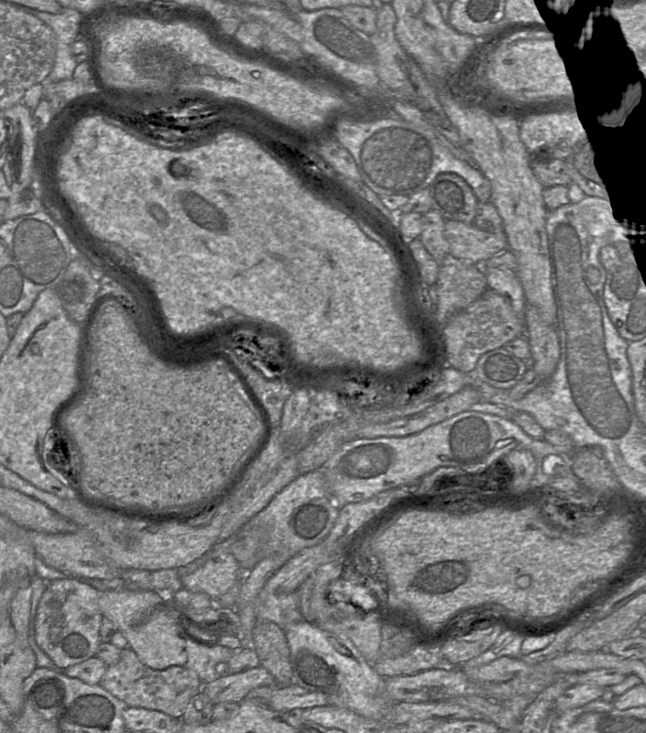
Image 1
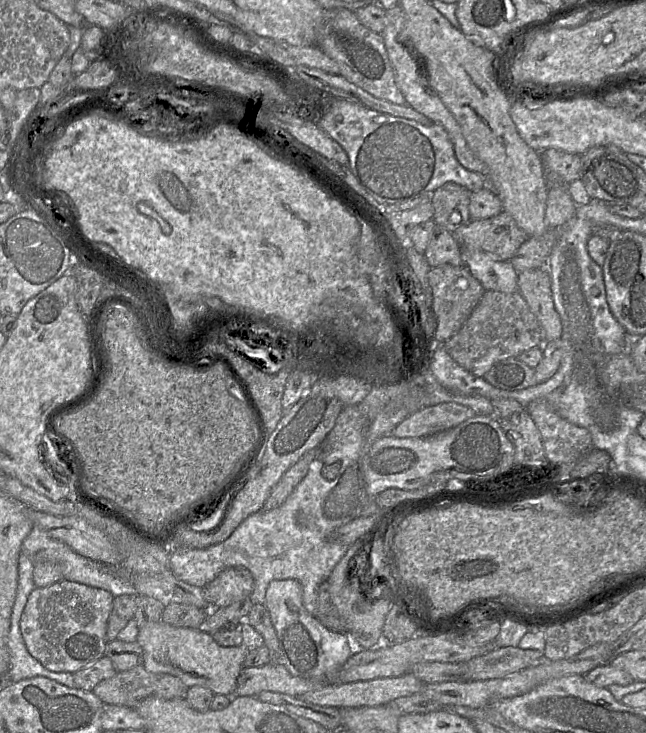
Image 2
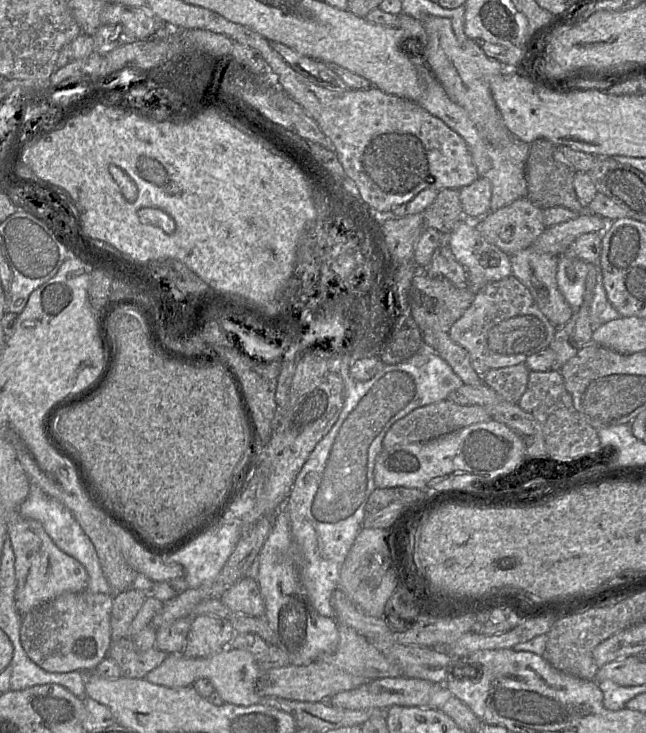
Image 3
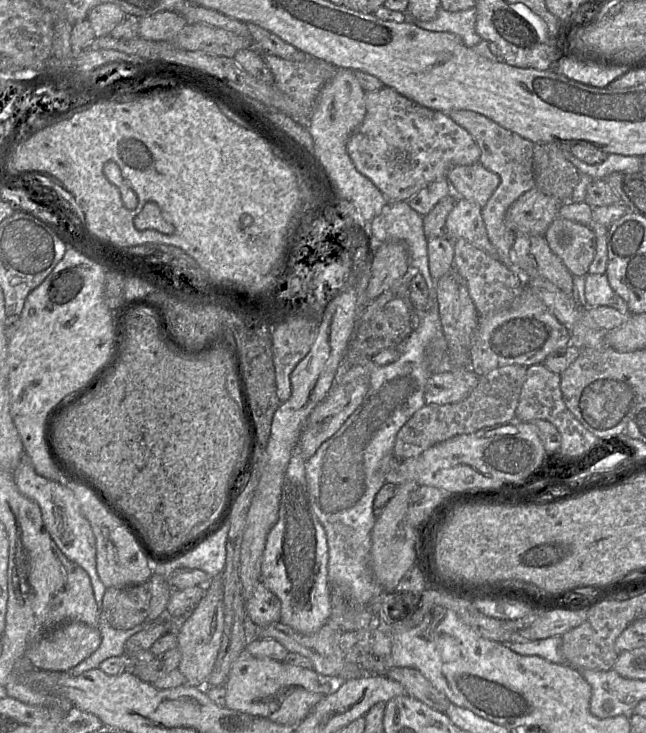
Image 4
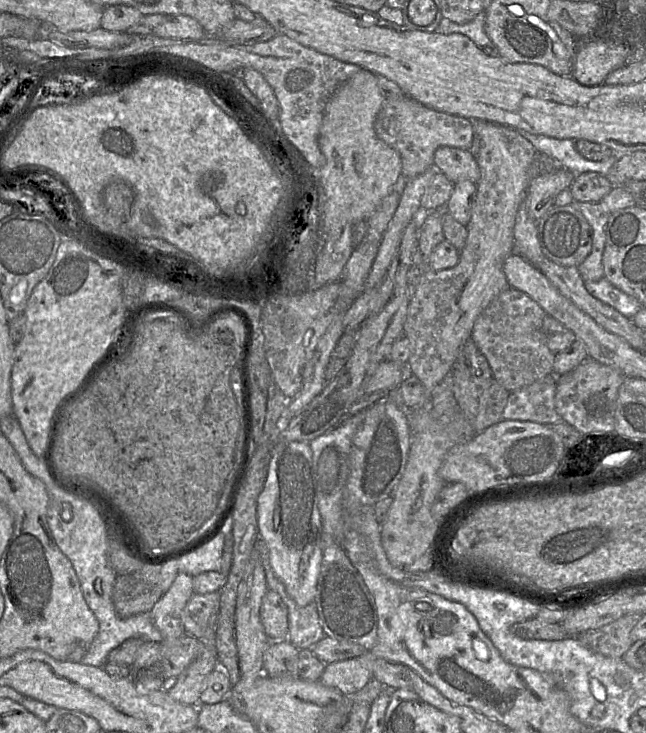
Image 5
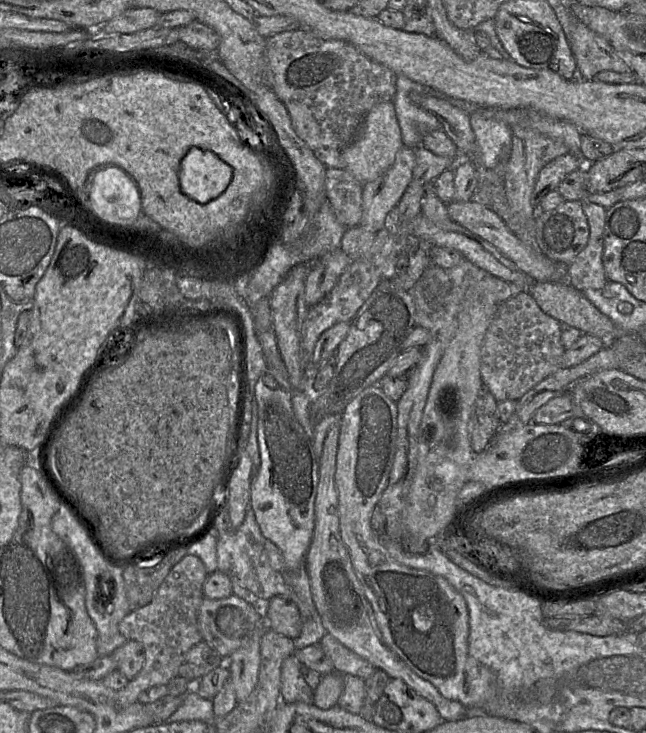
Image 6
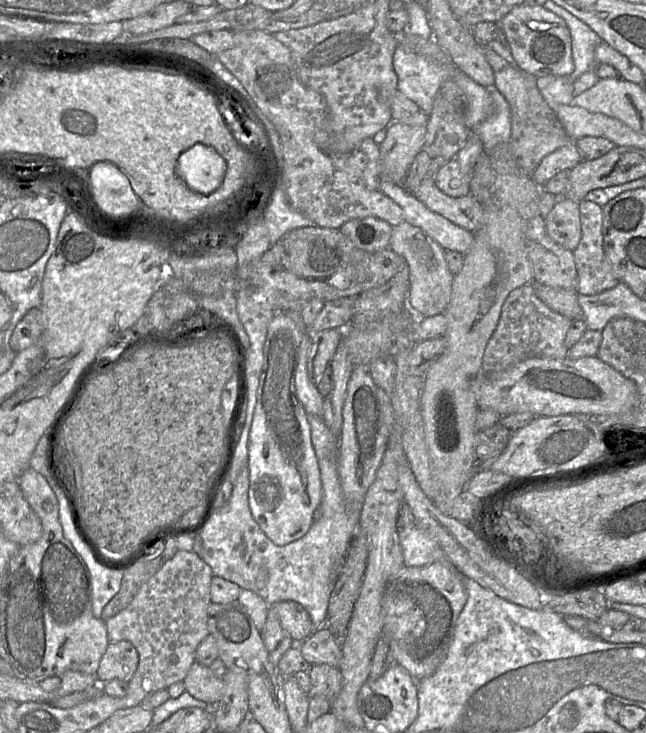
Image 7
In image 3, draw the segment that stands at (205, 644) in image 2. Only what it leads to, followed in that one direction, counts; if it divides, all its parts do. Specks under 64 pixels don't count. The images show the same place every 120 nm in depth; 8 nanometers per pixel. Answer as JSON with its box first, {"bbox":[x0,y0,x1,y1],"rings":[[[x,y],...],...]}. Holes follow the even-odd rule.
{"bbox":[146,647,263,706],"rings":[[[227,647],[214,655],[198,658],[188,658],[182,652],[170,653],[160,666],[146,675],[146,679],[153,684],[177,688],[192,686],[196,680],[207,678],[225,703],[251,706],[261,703],[263,699],[256,691],[261,673],[253,654]]]}

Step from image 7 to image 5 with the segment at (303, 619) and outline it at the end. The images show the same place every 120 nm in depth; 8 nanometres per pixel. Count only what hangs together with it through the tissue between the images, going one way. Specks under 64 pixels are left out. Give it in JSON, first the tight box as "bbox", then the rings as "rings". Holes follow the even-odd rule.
{"bbox":[260,589,288,640],"rings":[[[268,589],[261,608],[260,619],[267,636],[272,640],[285,640],[288,636],[288,609],[280,595]]]}

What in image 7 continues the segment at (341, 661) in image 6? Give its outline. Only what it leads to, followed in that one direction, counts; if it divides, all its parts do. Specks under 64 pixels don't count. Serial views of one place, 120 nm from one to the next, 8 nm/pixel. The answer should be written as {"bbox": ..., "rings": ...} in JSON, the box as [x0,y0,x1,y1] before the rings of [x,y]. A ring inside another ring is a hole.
{"bbox":[297,627,342,667],"rings":[[[327,627],[315,630],[297,646],[305,660],[312,665],[328,664],[339,667],[342,660],[341,641]]]}

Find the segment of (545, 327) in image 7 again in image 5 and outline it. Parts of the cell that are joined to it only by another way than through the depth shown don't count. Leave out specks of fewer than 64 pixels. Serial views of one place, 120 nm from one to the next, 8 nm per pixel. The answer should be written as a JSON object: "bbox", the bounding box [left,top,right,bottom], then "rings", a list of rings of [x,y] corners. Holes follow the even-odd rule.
{"bbox":[471,287,555,392],"rings":[[[509,287],[490,302],[474,323],[471,339],[486,357],[493,378],[509,392],[522,389],[547,375],[553,374],[555,354],[548,348],[542,330],[546,315],[545,310],[526,293]]]}

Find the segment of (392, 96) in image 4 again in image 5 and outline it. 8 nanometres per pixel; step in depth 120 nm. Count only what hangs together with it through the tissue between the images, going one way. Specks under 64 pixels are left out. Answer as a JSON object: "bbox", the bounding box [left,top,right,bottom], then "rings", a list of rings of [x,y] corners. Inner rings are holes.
{"bbox":[374,95,474,181],"rings":[[[407,95],[385,99],[374,127],[378,138],[400,154],[404,181],[434,168],[434,154],[439,147],[470,150],[474,138],[469,119],[433,110]]]}

